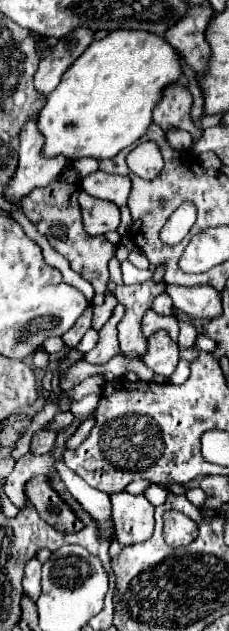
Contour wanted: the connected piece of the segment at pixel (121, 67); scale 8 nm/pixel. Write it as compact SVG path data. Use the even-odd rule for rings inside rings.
M114 30L102 40L94 40L86 52L64 72L62 82L54 92L46 96L46 104L38 114L38 130L44 136L42 156L54 158L64 156L66 160L80 158L114 158L120 150L132 146L140 136L146 134L152 122L152 108L162 96L162 90L178 80L182 74L176 50L160 36L140 30Z

